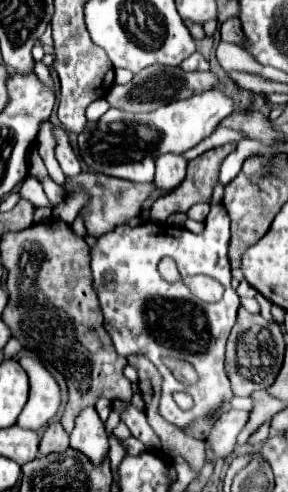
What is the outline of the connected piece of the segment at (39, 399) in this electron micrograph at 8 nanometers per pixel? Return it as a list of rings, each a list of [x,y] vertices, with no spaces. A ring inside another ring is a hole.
[[[20,356],[20,366],[30,378],[30,398],[18,416],[18,426],[40,430],[60,408],[60,386],[36,356]]]

